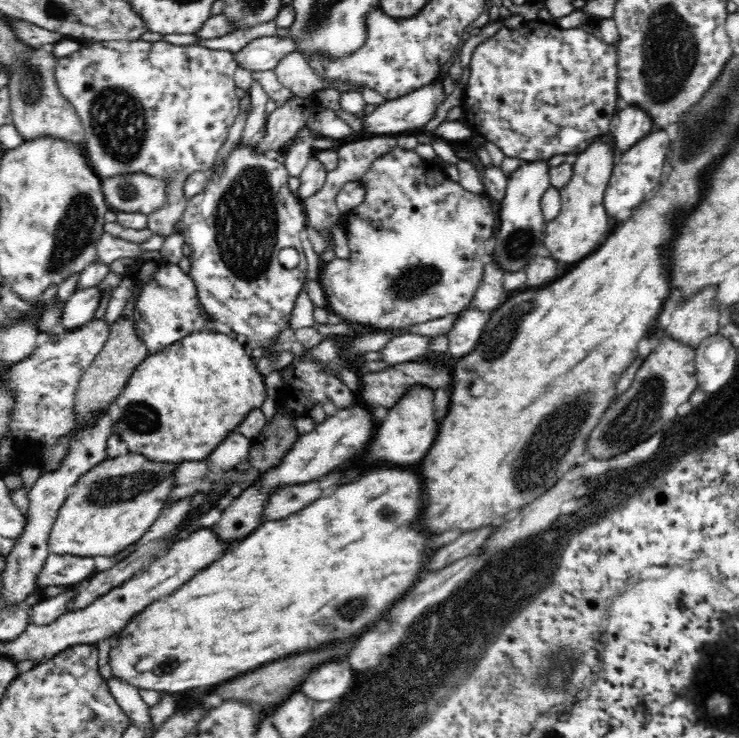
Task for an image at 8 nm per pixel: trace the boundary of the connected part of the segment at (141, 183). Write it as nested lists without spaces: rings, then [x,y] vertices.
[[[142,172],[124,173],[101,180],[105,202],[114,211],[152,214],[169,196],[166,179]]]

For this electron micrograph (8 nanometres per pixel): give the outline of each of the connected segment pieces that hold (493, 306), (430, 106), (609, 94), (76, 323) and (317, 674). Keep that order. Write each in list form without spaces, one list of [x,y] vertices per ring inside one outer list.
[[[489,256],[490,260],[485,264],[483,279],[477,288],[472,302],[468,304],[466,309],[474,307],[480,311],[494,312],[501,304],[504,304],[510,296],[504,292],[502,287],[502,278],[504,271],[502,267],[496,263],[494,257]]]
[[[438,79],[411,94],[395,100],[384,101],[384,104],[375,107],[373,114],[361,118],[364,123],[362,134],[369,137],[420,133],[424,126],[435,116],[438,105],[442,104],[447,98],[443,86],[442,79]]]
[[[536,19],[525,21],[522,27],[510,29],[502,27],[493,37],[481,42],[474,50],[470,62],[470,80],[464,93],[462,104],[463,121],[474,131],[475,135],[482,136],[486,141],[493,142],[502,150],[505,156],[525,160],[525,162],[545,160],[548,161],[556,154],[565,154],[574,157],[588,148],[592,141],[596,141],[602,135],[610,133],[610,121],[615,116],[616,99],[618,97],[618,50],[616,44],[608,44],[599,40],[594,34],[584,31],[581,27],[562,29],[552,20]]]
[[[89,287],[78,289],[68,297],[62,308],[62,330],[76,330],[92,319],[95,310],[100,304],[102,295],[100,288]]]
[[[328,662],[306,676],[302,692],[312,700],[334,700],[348,692],[352,680],[354,674],[346,662]]]

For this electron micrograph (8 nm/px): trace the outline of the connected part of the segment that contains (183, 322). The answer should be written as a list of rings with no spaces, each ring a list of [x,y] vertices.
[[[169,262],[162,264],[158,272],[154,272],[152,280],[138,291],[134,307],[135,332],[146,343],[148,354],[160,352],[184,336],[205,330],[206,311],[199,306],[197,288],[192,277],[178,264]]]

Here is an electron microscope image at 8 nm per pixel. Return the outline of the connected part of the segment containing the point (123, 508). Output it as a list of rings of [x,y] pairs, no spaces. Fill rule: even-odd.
[[[124,450],[119,456],[106,458],[94,468],[85,471],[60,507],[48,538],[49,552],[76,557],[118,556],[120,551],[138,542],[162,509],[173,501],[170,491],[176,486],[173,472],[178,465],[179,463],[152,462],[141,454]]]

